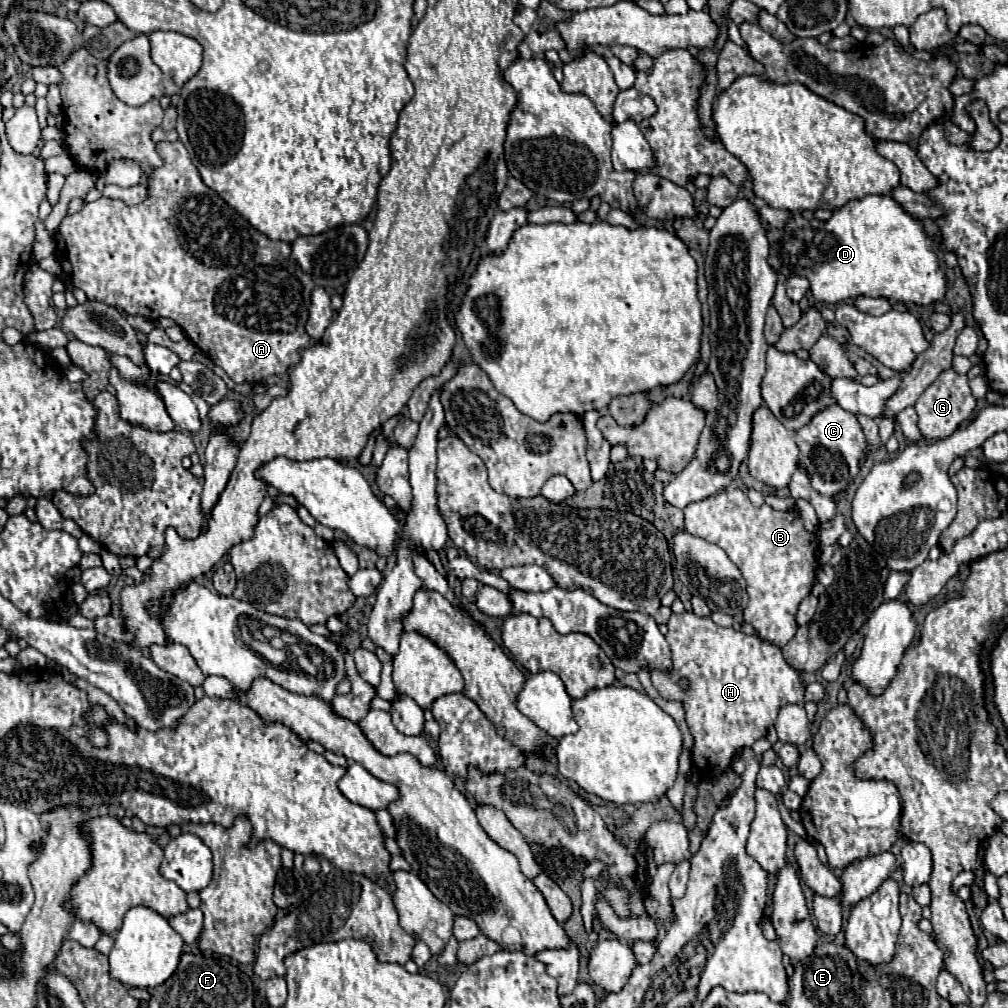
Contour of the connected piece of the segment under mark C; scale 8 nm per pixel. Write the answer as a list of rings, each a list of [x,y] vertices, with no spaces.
[[[834,404],[814,414],[814,418],[802,426],[802,430],[796,430],[796,444],[800,448],[800,464],[806,466],[812,488],[824,496],[834,496],[858,476],[858,462],[860,454],[864,452],[866,438],[856,416]]]

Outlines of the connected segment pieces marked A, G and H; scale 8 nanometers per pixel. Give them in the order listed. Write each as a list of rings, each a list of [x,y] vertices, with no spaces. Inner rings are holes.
[[[158,142],[158,152],[164,158],[164,166],[156,168],[152,172],[152,178],[148,180],[148,198],[142,204],[126,206],[120,200],[110,200],[110,198],[102,196],[100,200],[86,204],[80,212],[62,220],[62,224],[56,232],[56,258],[62,266],[62,270],[68,272],[68,276],[72,278],[72,284],[82,288],[90,300],[114,304],[126,316],[142,316],[142,318],[150,318],[150,320],[172,318],[184,330],[184,334],[198,346],[198,350],[208,354],[214,360],[214,364],[220,366],[236,384],[260,382],[272,374],[288,372],[290,368],[294,368],[298,364],[298,350],[310,346],[310,338],[306,336],[304,326],[306,326],[308,308],[310,308],[310,294],[316,284],[298,266],[298,262],[294,262],[294,258],[290,256],[290,244],[268,240],[264,234],[254,230],[238,212],[234,212],[214,190],[210,190],[202,182],[196,166],[192,164],[192,160],[188,156],[188,150],[182,146],[182,142]]]
[[[952,368],[944,370],[918,398],[918,428],[924,440],[942,440],[954,434],[954,430],[972,416],[976,410],[976,398],[968,386],[968,376],[954,372]]]
[[[694,612],[672,614],[666,626],[672,666],[666,672],[650,670],[652,684],[662,698],[684,702],[686,722],[694,736],[692,774],[698,780],[716,780],[730,768],[738,750],[752,746],[768,734],[782,706],[802,702],[804,680],[784,660],[778,646],[764,644],[758,636],[722,628]],[[682,676],[692,680],[690,690],[678,686]]]

